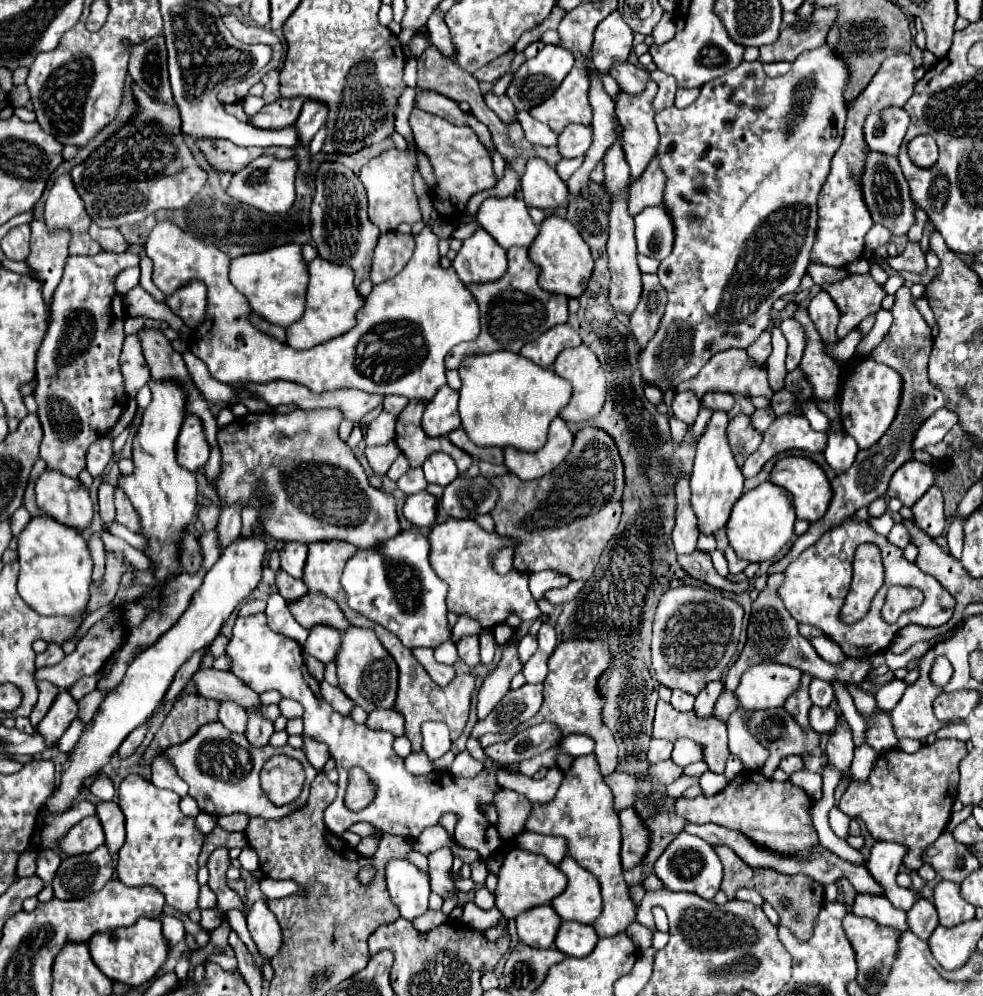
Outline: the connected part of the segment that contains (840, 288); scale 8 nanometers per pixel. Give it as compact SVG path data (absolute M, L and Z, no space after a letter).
M871 273L865 275L849 275L847 279L823 285L835 305L841 311L841 319L837 325L837 337L845 337L853 331L867 315L877 313L881 309L881 301L885 299L885 289L873 281Z

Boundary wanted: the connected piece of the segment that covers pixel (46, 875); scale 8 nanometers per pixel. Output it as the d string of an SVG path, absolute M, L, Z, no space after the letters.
M41 849L39 857L37 857L37 875L45 883L51 883L59 863L61 863L61 857L59 857L57 851L53 851L53 849Z

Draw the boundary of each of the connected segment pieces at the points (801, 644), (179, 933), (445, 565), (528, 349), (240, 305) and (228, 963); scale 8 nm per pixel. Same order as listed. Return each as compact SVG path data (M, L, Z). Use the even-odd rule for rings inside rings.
M773 573L769 575L767 581L767 589L759 593L757 601L753 601L753 609L751 609L751 619L749 619L749 629L747 629L747 643L745 649L741 651L739 659L735 661L735 665L727 671L725 677L725 691L735 691L739 685L739 677L743 675L745 669L759 665L759 663L783 663L783 665L791 665L797 667L803 673L809 673L811 677L819 677L825 681L833 681L833 679L841 679L841 683L853 681L857 685L861 685L863 677L869 673L869 657L857 657L857 659L845 659L841 665L829 665L825 663L813 649L813 645L799 635L797 631L797 621L789 615L789 611L781 605L781 599L777 597L777 587L783 583L783 573Z
M163 915L161 921L163 921L163 935L169 941L169 949L173 949L183 939L183 935L185 935L183 923L177 921L175 917L167 917L167 915Z
M447 519L445 523L435 525L431 529L429 543L431 543L431 553L429 553L431 567L449 585L449 593L447 593L447 607L449 607L449 611L455 611L459 615L469 613L471 617L479 619L483 627L499 625L507 617L509 611L515 611L523 621L539 619L539 621L546 622L549 619L549 615L543 615L541 609L537 607L537 603L535 603L535 599L533 599L533 595L531 595L531 591L527 587L527 575L517 573L517 571L513 571L509 575L497 575L491 569L489 555L495 553L501 547L515 547L515 541L505 541L503 537L497 537L497 533L487 533L475 521L453 521L453 519Z
M557 325L553 329L549 329L547 333L543 333L539 339L523 345L521 355L531 359L533 363L549 369L555 361L555 357L569 347L577 347L581 345L581 337L579 333L569 327L569 325Z
M161 221L161 223L157 223L157 225L151 229L151 233L149 233L149 237L147 237L147 243L145 243L145 251L147 251L147 255L153 259L153 283L155 283L157 289L161 289L165 295L173 295L177 289L189 285L191 281L203 281L203 283L205 283L205 287L207 287L207 313L205 313L205 321L191 333L189 347L191 347L191 353L193 353L195 357L199 357L199 359L207 365L209 375L211 375L213 379L231 385L237 393L245 391L247 385L251 385L251 383L269 383L269 381L285 379L285 381L301 383L301 385L305 385L305 387L309 387L309 389L313 389L313 391L317 391L317 393L329 391L329 389L341 389L341 387L355 387L355 389L361 389L361 391L367 391L367 393L401 395L401 397L407 397L409 401L413 401L413 399L415 399L415 401L429 401L429 399L439 391L439 387L443 387L443 385L447 383L447 381L445 381L445 365L443 365L445 355L447 355L457 343L473 341L473 339L479 335L479 309L477 309L477 301L475 301L473 295L465 289L465 285L463 285L461 281L457 281L457 275L453 273L451 267L449 267L449 269L441 269L441 265L439 265L439 253L437 253L437 241L439 241L439 239L431 233L431 227L425 225L425 229L423 229L419 235L415 235L417 247L415 247L415 253L413 253L409 265L405 265L405 269L403 269L397 277L393 277L393 281L385 281L385 285L375 285L375 287L373 287L371 295L365 299L365 305L363 305L363 307L359 309L359 313L357 313L357 325L355 325L353 329L349 329L347 333L343 333L343 335L339 335L339 337L333 337L333 339L329 339L329 341L325 341L325 343L321 343L321 345L315 345L315 347L311 347L311 349L305 349L305 351L291 349L289 345L277 341L275 337L271 337L271 335L267 335L267 333L263 333L263 331L259 331L259 329L255 329L255 327L251 325L251 321L249 321L249 313L251 313L249 301L231 285L231 281L229 281L229 277L227 277L229 261L231 261L231 259L229 259L221 249L217 249L215 245L205 245L205 243L199 241L195 235L191 235L191 233L187 233L187 231L183 231L183 229L179 229L179 227L177 227L175 223L171 223L171 221Z
M223 954L219 955L207 955L207 961L217 963L223 967L226 971L235 971L238 969L237 960L235 957L228 957Z

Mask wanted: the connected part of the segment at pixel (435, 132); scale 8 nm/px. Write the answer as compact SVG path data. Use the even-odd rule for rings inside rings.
M421 109L411 111L409 123L411 123L417 147L423 153L427 153L427 157L435 169L437 189L435 189L435 193L429 193L429 195L433 199L435 209L441 215L443 213L447 213L447 215L459 213L471 195L475 195L477 191L483 191L483 189L491 189L495 185L491 157L489 157L487 149L481 145L479 137L473 133L473 129L455 127L449 121L445 121L437 115L425 113Z

